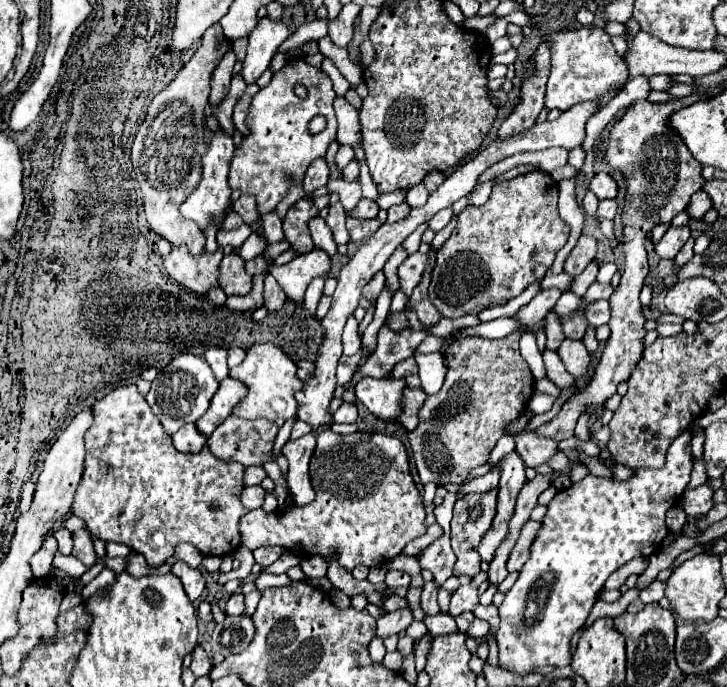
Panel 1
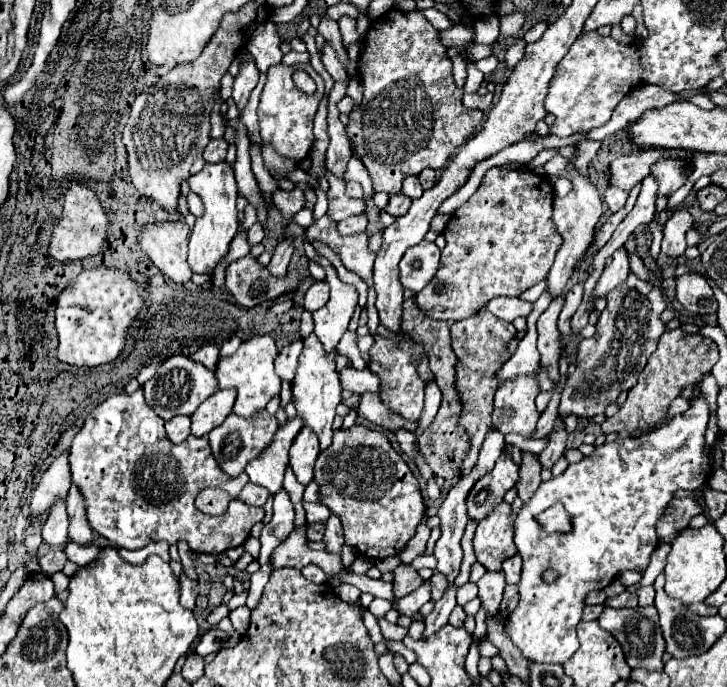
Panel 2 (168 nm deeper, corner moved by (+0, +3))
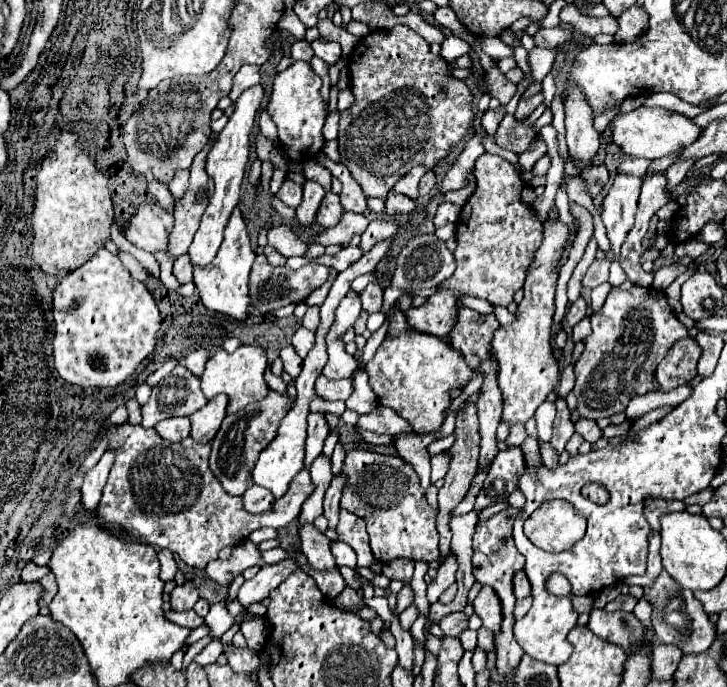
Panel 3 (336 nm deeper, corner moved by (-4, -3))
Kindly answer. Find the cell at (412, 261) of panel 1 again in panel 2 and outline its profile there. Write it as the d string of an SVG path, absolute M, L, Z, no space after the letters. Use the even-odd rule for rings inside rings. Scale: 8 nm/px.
M422 240L406 250L400 260L400 280L404 286L414 286L416 280L432 280L440 264L440 248L434 242Z

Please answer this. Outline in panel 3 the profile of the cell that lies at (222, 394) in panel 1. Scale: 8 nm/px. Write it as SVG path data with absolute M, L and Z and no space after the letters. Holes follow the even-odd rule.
M218 394L202 410L194 412L190 416L190 422L192 422L190 436L200 444L208 444L220 430L222 420L226 418L226 408L228 408L228 396Z

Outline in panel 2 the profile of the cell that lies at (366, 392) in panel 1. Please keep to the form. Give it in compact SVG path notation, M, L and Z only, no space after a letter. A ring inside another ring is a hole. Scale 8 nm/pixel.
M344 368L338 372L340 374L340 384L344 390L354 392L354 394L364 394L364 392L380 392L380 382L378 376L372 374L368 368L356 370L356 368Z

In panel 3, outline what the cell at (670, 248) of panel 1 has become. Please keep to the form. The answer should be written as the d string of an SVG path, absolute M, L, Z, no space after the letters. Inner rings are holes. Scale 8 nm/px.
M692 238L692 240L682 242L682 244L678 244L678 246L676 246L676 256L678 256L678 258L682 258L682 256L698 258L700 254L704 254L704 252L706 252L706 248L708 248L708 246L706 246L704 242L700 242L700 240Z

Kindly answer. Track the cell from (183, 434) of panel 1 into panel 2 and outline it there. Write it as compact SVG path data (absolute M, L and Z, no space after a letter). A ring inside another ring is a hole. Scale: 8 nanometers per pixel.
M176 416L166 422L166 434L174 444L180 444L190 434L190 416Z

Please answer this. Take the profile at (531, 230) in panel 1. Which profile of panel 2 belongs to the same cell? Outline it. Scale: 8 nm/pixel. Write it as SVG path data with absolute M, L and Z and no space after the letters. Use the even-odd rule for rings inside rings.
M490 168L480 188L462 204L446 224L446 248L442 250L436 278L416 294L416 306L434 320L456 322L476 314L496 296L518 296L542 282L560 250L562 238L552 222L554 188L548 178L530 170Z

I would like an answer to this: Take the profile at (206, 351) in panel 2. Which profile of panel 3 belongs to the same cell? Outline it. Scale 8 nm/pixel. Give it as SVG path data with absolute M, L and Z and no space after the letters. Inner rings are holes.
M196 350L196 352L190 352L186 358L184 358L184 366L188 370L192 370L196 376L200 376L206 368L206 362L208 362L210 354L206 350Z

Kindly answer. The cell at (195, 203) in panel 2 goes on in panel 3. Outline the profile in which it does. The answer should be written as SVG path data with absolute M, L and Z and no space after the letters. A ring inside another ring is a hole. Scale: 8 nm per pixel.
M256 84L256 86L242 92L242 96L234 102L234 106L236 106L234 114L230 116L224 130L218 134L218 140L212 146L210 154L208 154L206 172L208 172L210 178L214 178L214 194L210 196L208 208L202 216L202 222L200 222L196 236L194 236L194 242L188 248L192 264L198 264L198 266L208 264L220 248L224 224L228 222L228 216L230 216L232 208L238 204L238 198L240 198L240 184L242 184L244 168L248 164L248 154L250 154L250 134L252 134L252 126L254 126L254 118L258 114L258 108L262 104L262 96L264 96L264 90L262 90L260 84Z

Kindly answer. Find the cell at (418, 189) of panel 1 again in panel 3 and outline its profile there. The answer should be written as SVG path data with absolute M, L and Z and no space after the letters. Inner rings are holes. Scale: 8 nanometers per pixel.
M412 168L412 172L408 172L408 176L404 176L404 178L400 178L400 180L396 182L394 192L404 194L404 196L416 200L416 198L418 198L418 182L420 182L420 178L422 178L424 174L426 174L424 168Z

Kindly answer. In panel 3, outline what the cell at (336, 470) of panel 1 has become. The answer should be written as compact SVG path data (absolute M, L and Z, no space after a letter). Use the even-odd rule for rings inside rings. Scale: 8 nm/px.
M352 448L346 452L342 474L346 476L346 486L340 506L366 522L376 562L386 564L394 558L438 560L440 536L436 530L436 510L422 496L418 474L408 462L398 456Z

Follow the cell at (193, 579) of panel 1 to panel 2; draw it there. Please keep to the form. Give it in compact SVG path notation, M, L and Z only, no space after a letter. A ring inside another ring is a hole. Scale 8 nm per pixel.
M186 574L180 576L180 604L188 610L194 610L198 596L198 582L190 580Z

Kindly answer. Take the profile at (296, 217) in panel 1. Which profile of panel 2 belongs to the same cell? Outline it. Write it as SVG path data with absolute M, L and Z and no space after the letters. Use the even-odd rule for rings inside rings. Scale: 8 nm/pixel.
M278 188L272 198L284 218L292 218L296 212L300 212L304 208L304 192L300 188L294 188L290 192Z

